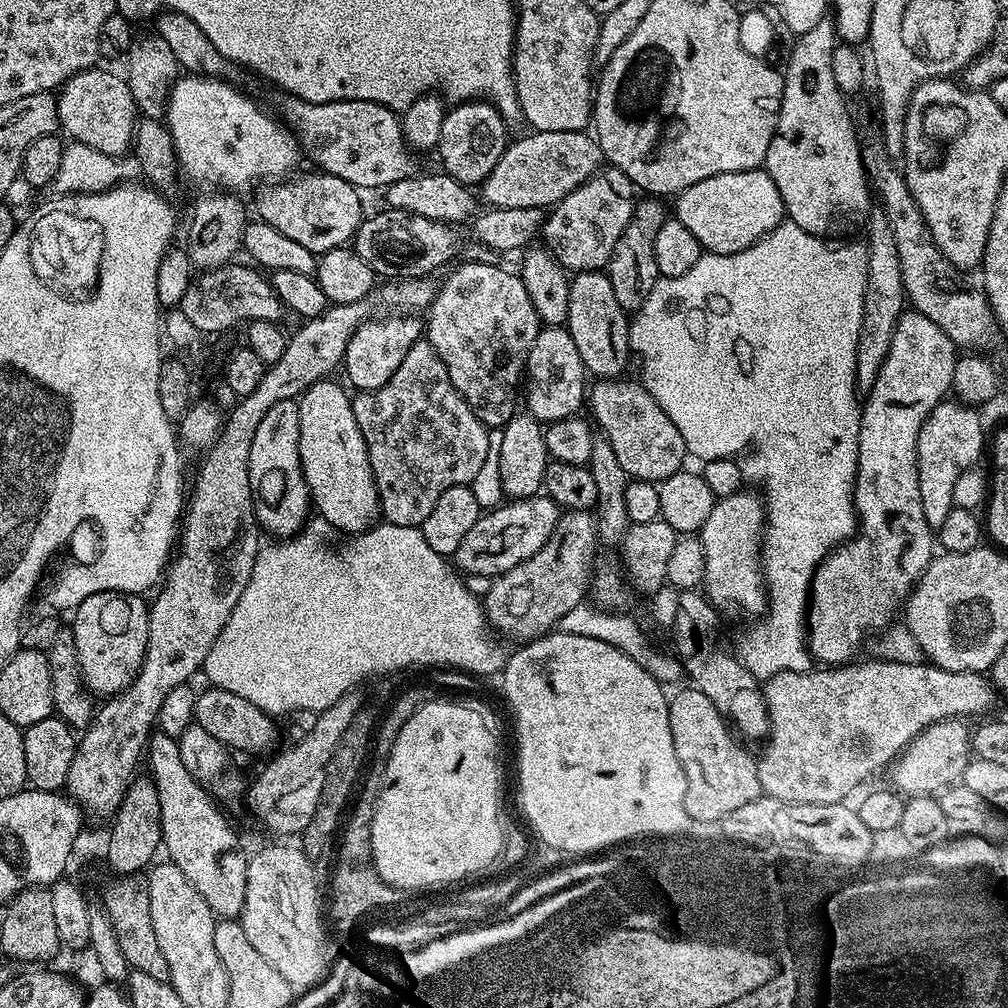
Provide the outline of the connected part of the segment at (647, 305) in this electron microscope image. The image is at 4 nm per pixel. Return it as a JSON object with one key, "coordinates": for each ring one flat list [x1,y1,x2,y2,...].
{"coordinates":[[785,219,774,230,770,230,770,234,766,234,758,242,754,242,754,246,750,246,746,250,742,250,738,254,714,254,713,252,701,254,698,262,694,262,694,266,690,266,690,270,686,270,686,274,678,274,677,276,665,276,656,281,656,285,650,290,650,294,642,302,642,306,631,317,628,326,628,342,631,351,640,359,640,368,644,371,642,383,646,391,650,394,650,398,654,398,654,402,658,402,658,406,662,406,662,410,666,410,666,418,670,418,670,422,674,422,674,426,678,426,678,434,682,434,684,444,688,447,689,453,694,457,697,456,700,462,706,460,735,460,738,470,742,470,745,481,749,485,755,486,762,493,764,502,764,531,762,533,762,543,760,545,760,567,764,574,764,586,768,593,768,602,766,611,755,621,753,628,748,628,744,632,744,637,740,640,740,648,738,647,738,655,740,661,746,666,746,670,750,670,750,674,758,682,769,680,774,674,779,672,806,672,813,667,814,661,809,653,806,643,806,617,808,615,808,606,810,603,810,593,812,590,812,576,816,572,816,567,824,561,824,557,834,549,840,547,846,540,851,540,858,531,858,521,856,519,856,503,852,500,852,491,856,488,856,471,858,470,858,438,860,437,860,414,862,411,862,400,858,395,856,387,856,359,858,358,858,334,862,330,862,310,864,309,864,295,866,294,866,274,868,273,868,249,863,243,860,244,844,244,848,242,829,242,827,239,810,234,806,230,802,230,802,226,798,226,793,220]]}

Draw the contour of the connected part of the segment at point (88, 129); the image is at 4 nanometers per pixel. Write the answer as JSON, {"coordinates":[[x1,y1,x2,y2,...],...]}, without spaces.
{"coordinates":[[103,66,87,68,70,77,65,84,61,84,56,96,56,109,60,119,60,128,72,135,71,139,78,144,89,144,94,150,102,150,102,154,111,156,123,156,132,147,132,135,136,129,138,111,134,98,130,94,130,86,125,77,118,71,107,72]]}

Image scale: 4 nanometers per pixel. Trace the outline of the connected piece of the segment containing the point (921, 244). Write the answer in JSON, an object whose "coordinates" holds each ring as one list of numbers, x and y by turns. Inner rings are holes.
{"coordinates":[[882,146,861,147,860,157,868,183,878,197,879,207,890,222,890,230,894,230,894,242,898,246,898,258,902,262,902,282,907,303,938,325,957,349,988,350,984,348,998,347,1002,343,1000,327,987,296,979,287,971,288,964,281,965,273,955,268,938,250,922,218,920,207,906,186,904,173,897,161]]}

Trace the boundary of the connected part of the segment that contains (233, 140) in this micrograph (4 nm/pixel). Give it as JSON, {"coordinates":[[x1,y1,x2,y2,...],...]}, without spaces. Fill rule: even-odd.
{"coordinates":[[181,75,168,96,166,123,183,175,185,172,192,180,205,180,212,184,208,186,219,186,236,194,244,194,247,188,255,189,261,182,276,182,295,173,302,161,302,149,295,136,275,115,272,117,258,101,251,100,246,93,239,92,228,82,219,76]]}

